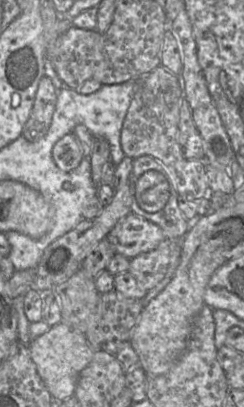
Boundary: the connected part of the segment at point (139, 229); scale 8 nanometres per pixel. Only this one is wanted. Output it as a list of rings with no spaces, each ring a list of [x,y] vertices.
[[[129,213],[113,227],[106,239],[116,254],[132,259],[155,249],[166,237],[158,225]]]

